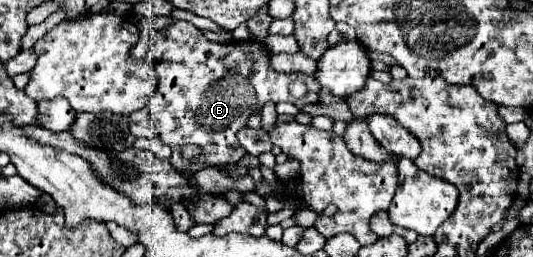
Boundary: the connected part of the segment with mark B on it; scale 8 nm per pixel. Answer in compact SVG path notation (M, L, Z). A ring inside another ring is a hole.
M174 21L164 29L154 29L150 35L150 45L146 51L144 61L148 65L152 65L152 69L158 73L158 91L156 95L148 101L148 105L140 111L134 111L130 115L130 131L136 137L146 137L146 139L162 139L166 145L170 145L172 149L172 167L180 173L186 171L198 171L204 165L232 165L238 163L246 151L242 145L238 145L236 141L236 133L240 129L246 127L246 119L252 113L262 111L264 103L274 101L288 101L292 105L296 105L300 111L304 105L316 103L318 101L318 91L320 85L316 85L316 81L312 81L312 77L308 75L308 95L302 99L294 99L288 91L288 83L292 79L296 79L296 75L282 75L276 73L270 65L270 53L268 49L264 49L264 45L256 43L256 41L244 41L244 43L210 43L206 41L204 33L194 27L188 21ZM186 143L196 143L204 147L204 159L200 157L196 163L184 159L180 155L180 147Z

